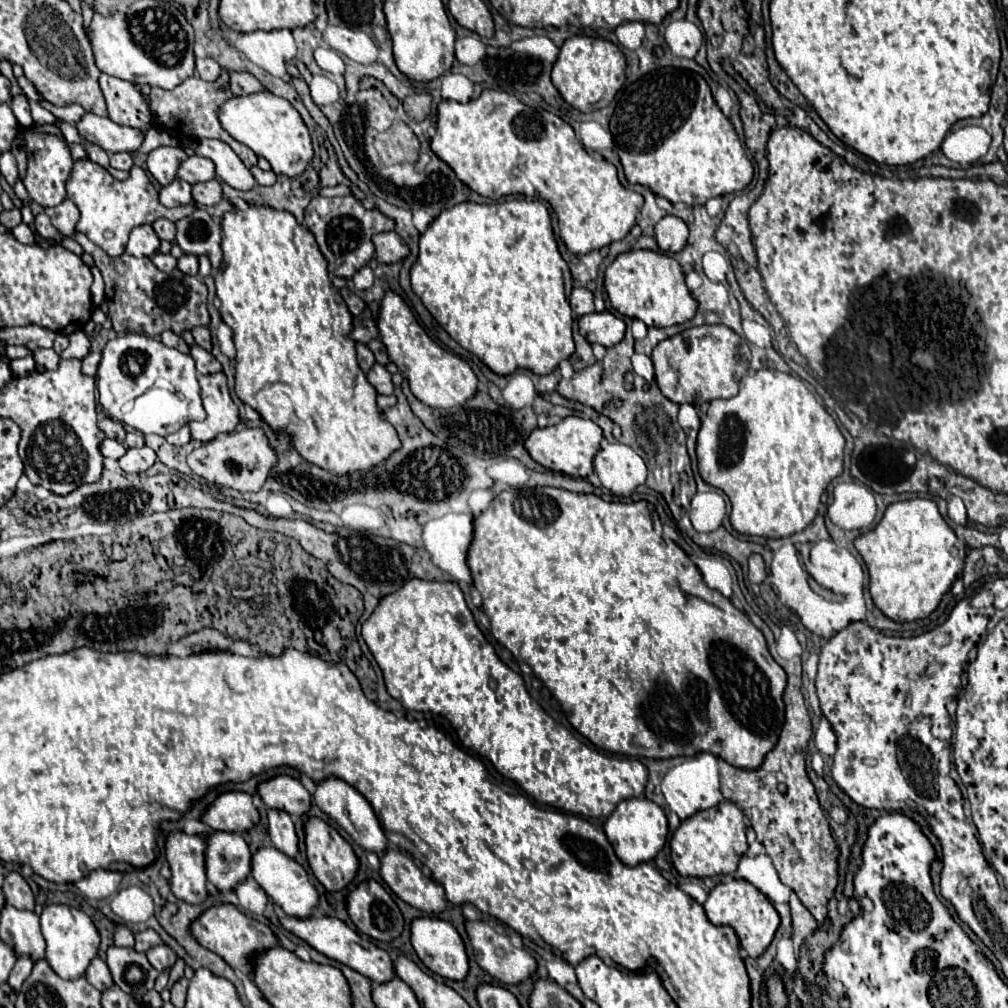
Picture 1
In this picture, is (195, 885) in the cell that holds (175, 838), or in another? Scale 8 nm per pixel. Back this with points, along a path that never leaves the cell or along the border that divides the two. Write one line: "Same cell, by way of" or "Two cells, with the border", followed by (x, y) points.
Same cell, by way of (181, 857), (195, 883)

